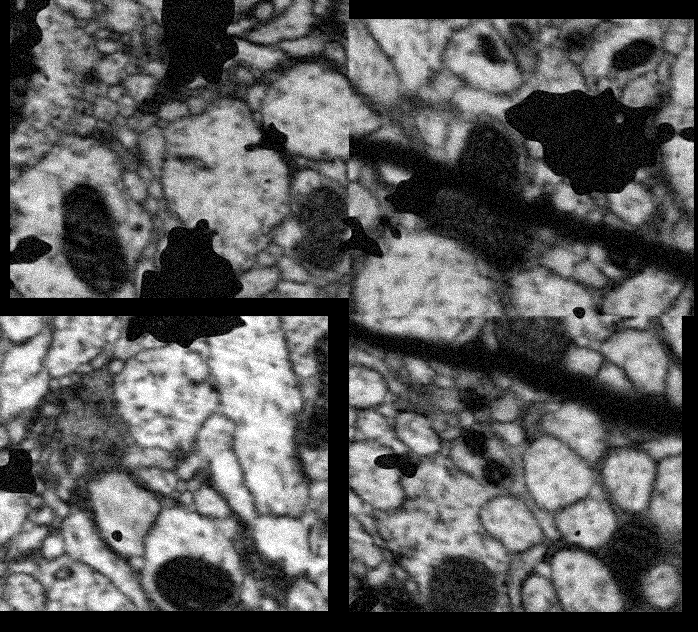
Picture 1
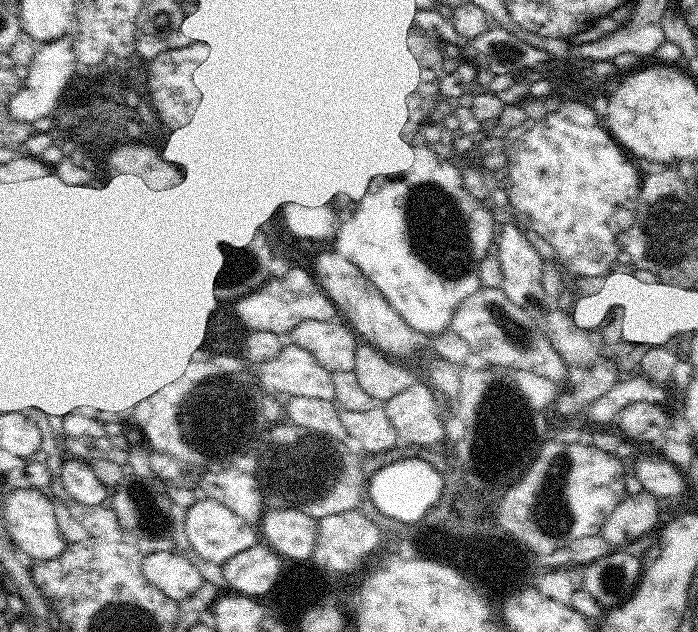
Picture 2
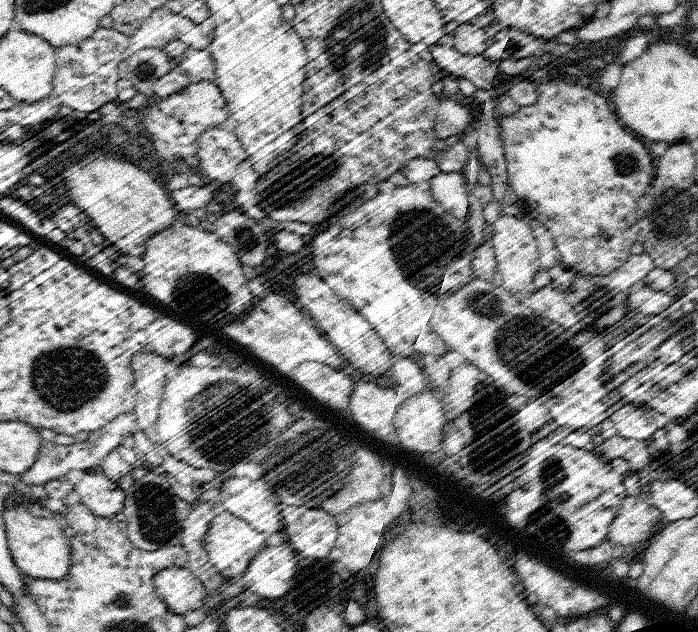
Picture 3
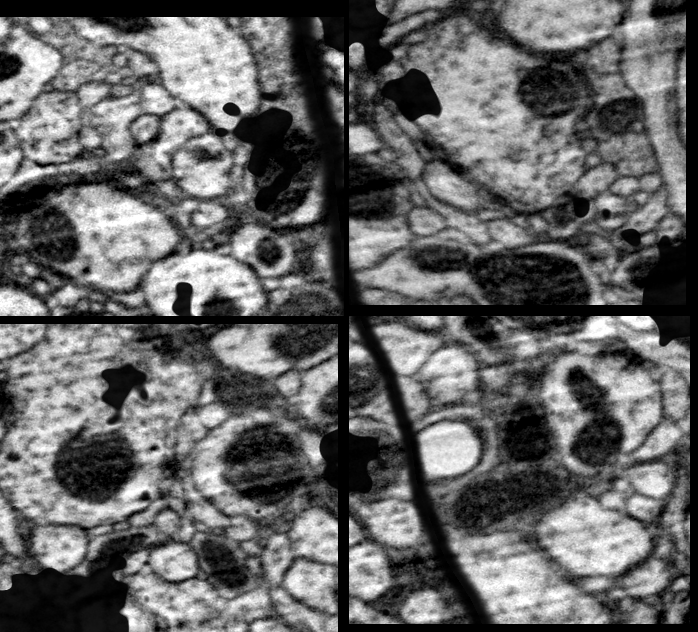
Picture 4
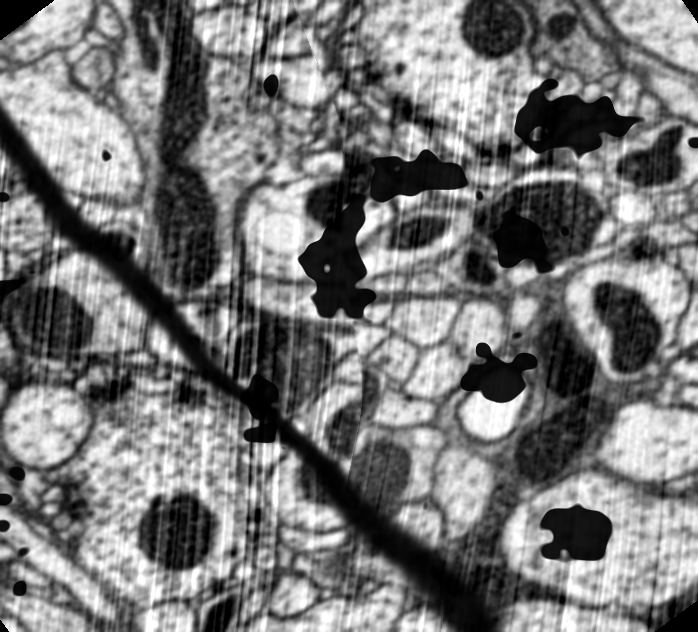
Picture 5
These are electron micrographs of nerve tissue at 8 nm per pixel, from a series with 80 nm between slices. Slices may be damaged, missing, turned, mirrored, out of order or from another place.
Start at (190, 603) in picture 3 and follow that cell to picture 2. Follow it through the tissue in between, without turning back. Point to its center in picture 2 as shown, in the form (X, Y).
(172, 573)

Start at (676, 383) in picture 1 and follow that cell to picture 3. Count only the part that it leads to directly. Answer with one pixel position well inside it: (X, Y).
(381, 415)

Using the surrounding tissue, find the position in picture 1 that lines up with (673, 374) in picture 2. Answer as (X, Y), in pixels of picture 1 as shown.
(660, 102)

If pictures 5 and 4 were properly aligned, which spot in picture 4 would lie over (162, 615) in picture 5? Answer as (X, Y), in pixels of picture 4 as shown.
(55, 540)

